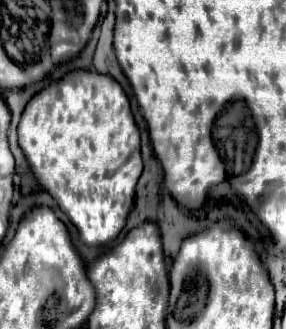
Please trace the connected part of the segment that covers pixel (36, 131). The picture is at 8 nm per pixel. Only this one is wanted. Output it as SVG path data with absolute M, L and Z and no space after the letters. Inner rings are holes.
M74 70L34 94L22 112L18 142L36 180L56 198L58 206L68 214L86 244L102 246L120 234L134 204L136 182L142 174L142 156L140 132L128 96L112 76L92 70Z

